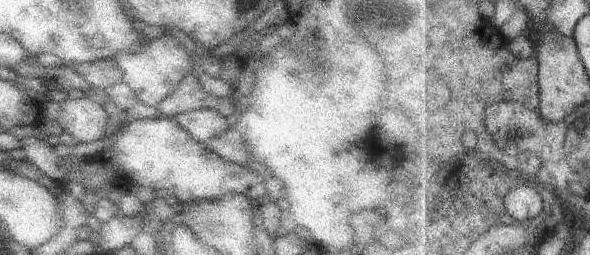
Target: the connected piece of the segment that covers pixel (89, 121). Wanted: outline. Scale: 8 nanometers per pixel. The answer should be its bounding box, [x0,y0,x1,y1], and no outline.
[57,94,109,143]

